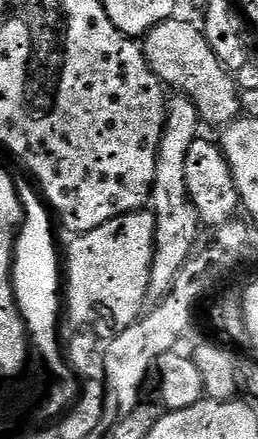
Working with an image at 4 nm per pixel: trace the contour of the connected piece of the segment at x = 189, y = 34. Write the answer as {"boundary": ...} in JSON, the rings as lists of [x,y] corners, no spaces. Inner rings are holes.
{"boundary":[[[175,16],[152,28],[144,39],[146,59],[152,72],[167,87],[175,86],[179,95],[194,101],[199,119],[210,126],[225,128],[237,122],[242,111],[242,99],[237,81],[231,71],[225,70],[216,60],[216,52],[208,44],[205,33],[190,22],[181,22]]]}

